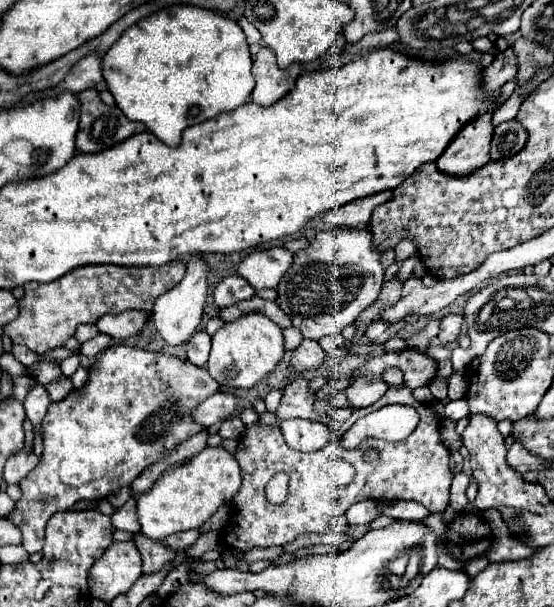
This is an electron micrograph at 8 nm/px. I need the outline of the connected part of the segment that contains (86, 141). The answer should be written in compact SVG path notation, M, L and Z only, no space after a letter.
M96 88L84 90L78 94L78 98L82 102L80 128L76 134L78 152L102 152L146 130L142 122L132 122L122 114L122 110L106 106Z

